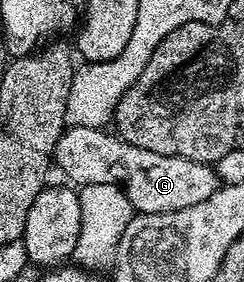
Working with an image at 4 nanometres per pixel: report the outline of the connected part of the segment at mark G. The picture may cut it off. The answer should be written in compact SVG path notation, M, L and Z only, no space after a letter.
M65 126L52 157L55 170L60 170L69 184L81 188L103 183L122 185L133 212L142 215L190 209L190 205L206 201L218 186L215 166L138 149L108 129Z

